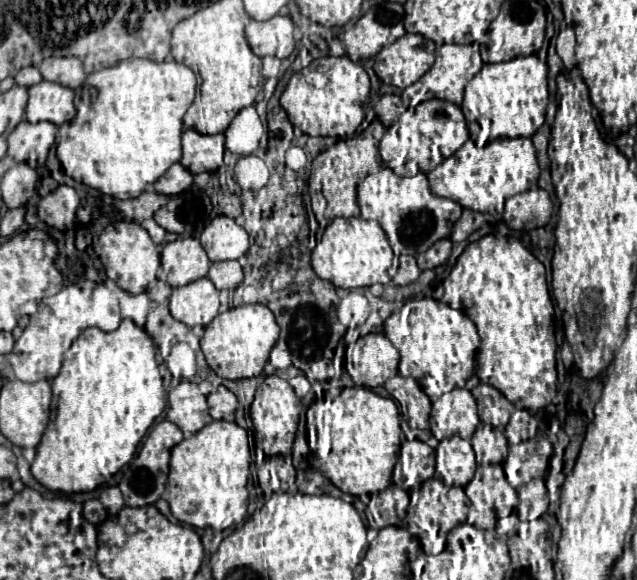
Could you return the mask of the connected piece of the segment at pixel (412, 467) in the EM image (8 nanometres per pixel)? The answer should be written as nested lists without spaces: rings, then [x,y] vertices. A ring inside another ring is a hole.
[[[404,442],[400,448],[397,464],[392,474],[392,482],[404,490],[420,490],[422,482],[434,476],[434,450],[420,442]]]

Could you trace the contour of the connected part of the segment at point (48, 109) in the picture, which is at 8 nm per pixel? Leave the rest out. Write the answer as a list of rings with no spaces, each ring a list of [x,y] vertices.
[[[42,80],[40,84],[28,88],[28,96],[30,96],[26,106],[28,122],[48,120],[56,126],[62,126],[64,122],[70,122],[76,116],[72,88]]]

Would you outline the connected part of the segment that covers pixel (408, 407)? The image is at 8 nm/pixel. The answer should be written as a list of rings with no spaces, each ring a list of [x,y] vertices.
[[[394,376],[384,384],[384,388],[400,404],[400,410],[406,416],[410,428],[428,428],[430,400],[414,378]]]

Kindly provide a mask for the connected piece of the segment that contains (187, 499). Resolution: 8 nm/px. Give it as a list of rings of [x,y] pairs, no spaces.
[[[212,420],[202,430],[172,448],[167,501],[176,520],[212,530],[226,530],[245,520],[249,497],[247,484],[253,482],[248,476],[253,459],[250,447],[248,450],[246,432],[236,422]]]

